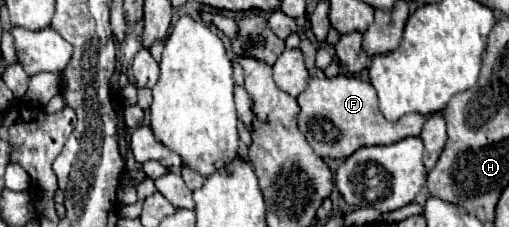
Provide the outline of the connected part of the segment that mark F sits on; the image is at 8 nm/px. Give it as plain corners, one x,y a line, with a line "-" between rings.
312,77
310,87
298,95
298,127
306,135
308,143
322,159
346,159
360,147
368,145
392,145
404,137
420,135
424,121
430,115
404,115
400,121
390,123
378,111
376,89
360,81
358,77

